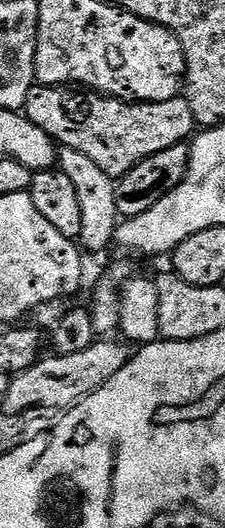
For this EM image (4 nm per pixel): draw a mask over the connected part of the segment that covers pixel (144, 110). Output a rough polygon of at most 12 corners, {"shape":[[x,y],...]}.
{"shape":[[34,84],[23,112],[114,179],[188,142],[181,95]]}

